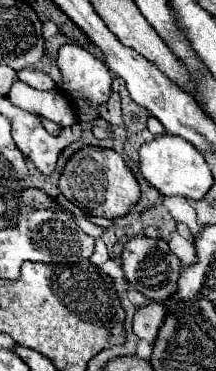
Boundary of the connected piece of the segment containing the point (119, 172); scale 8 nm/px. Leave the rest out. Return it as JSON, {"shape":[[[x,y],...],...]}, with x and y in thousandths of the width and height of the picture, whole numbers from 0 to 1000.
{"shape":[[[384,399],[366,404],[301,447],[273,485],[282,523],[347,555],[384,561],[412,582],[477,588],[560,588],[606,571],[606,561],[644,544],[644,496],[606,469],[588,437],[560,415],[495,399]]]}

